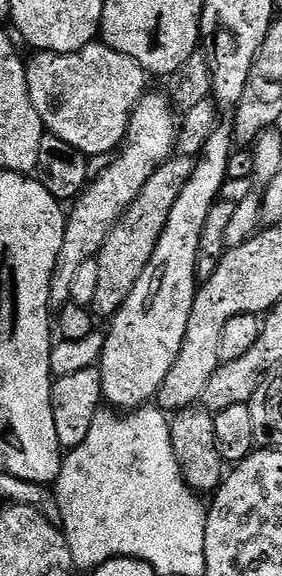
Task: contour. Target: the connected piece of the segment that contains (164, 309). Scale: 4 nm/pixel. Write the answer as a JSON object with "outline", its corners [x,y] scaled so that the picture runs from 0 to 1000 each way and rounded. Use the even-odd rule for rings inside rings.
{"outline":[[[773,217],[716,252],[706,276],[695,276],[674,311],[638,328],[596,384],[567,405],[560,429],[539,439],[511,474],[440,523],[440,530],[387,556],[390,575],[372,576],[376,590],[355,625],[362,648],[362,689],[394,708],[479,710],[521,705],[574,674],[574,661],[603,644],[603,635],[631,622],[631,606],[645,601],[645,576],[660,573],[660,554],[674,547],[674,531],[688,526],[695,503],[695,465],[709,448],[699,429],[723,422],[723,403],[738,370],[777,344],[787,318],[805,313],[801,295],[823,264],[823,227],[812,219]]]}

